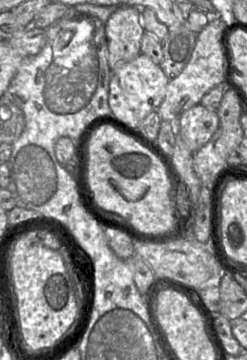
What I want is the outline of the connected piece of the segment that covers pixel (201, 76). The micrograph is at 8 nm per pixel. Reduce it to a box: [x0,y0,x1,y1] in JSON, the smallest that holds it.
[157,18,228,121]

